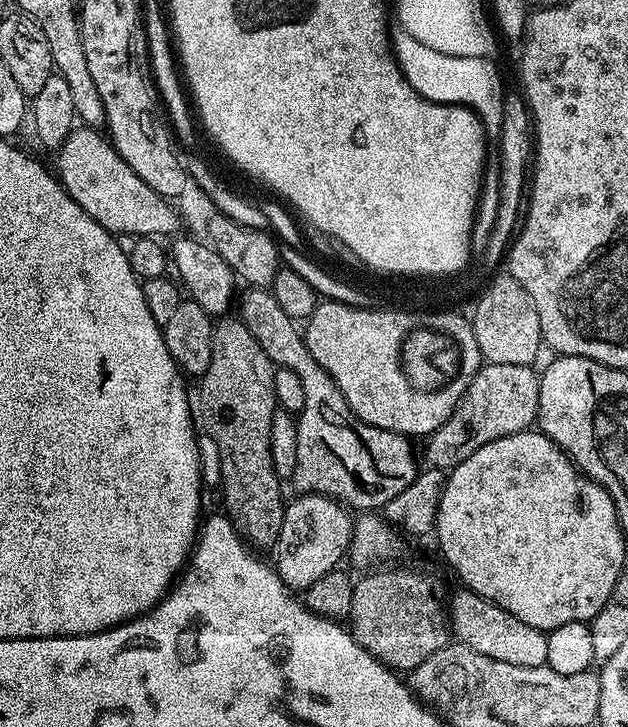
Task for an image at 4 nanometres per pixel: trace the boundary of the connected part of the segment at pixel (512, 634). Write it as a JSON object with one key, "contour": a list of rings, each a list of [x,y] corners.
{"contour":[[[459,590],[450,600],[450,632],[459,643],[486,654],[486,658],[498,658],[498,662],[510,662],[510,666],[542,668],[547,665],[547,635],[534,626],[526,626],[514,614],[502,610],[491,600],[482,598],[477,592]]]}

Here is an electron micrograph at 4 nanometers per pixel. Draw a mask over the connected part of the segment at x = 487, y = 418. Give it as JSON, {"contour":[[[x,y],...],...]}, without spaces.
{"contour":[[[481,363],[450,418],[427,437],[424,456],[422,452],[423,463],[429,468],[451,470],[466,462],[474,450],[482,450],[486,442],[498,442],[498,438],[529,431],[537,423],[539,393],[540,377],[533,365]]]}

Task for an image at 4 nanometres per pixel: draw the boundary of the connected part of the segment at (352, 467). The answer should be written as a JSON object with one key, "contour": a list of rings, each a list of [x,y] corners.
{"contour":[[[245,287],[243,291],[238,296],[238,318],[246,330],[254,334],[258,346],[266,350],[266,358],[270,358],[276,368],[294,370],[294,374],[298,374],[306,393],[306,406],[298,413],[296,421],[298,466],[294,480],[300,483],[299,491],[331,496],[352,510],[383,509],[390,498],[402,494],[402,490],[414,482],[418,456],[412,453],[413,441],[397,432],[370,426],[356,417],[334,378],[314,362],[314,354],[310,354],[297,321],[283,312],[271,290]]]}

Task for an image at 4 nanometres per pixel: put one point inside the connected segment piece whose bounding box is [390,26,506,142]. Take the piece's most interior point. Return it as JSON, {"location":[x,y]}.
{"location":[444,78]}

